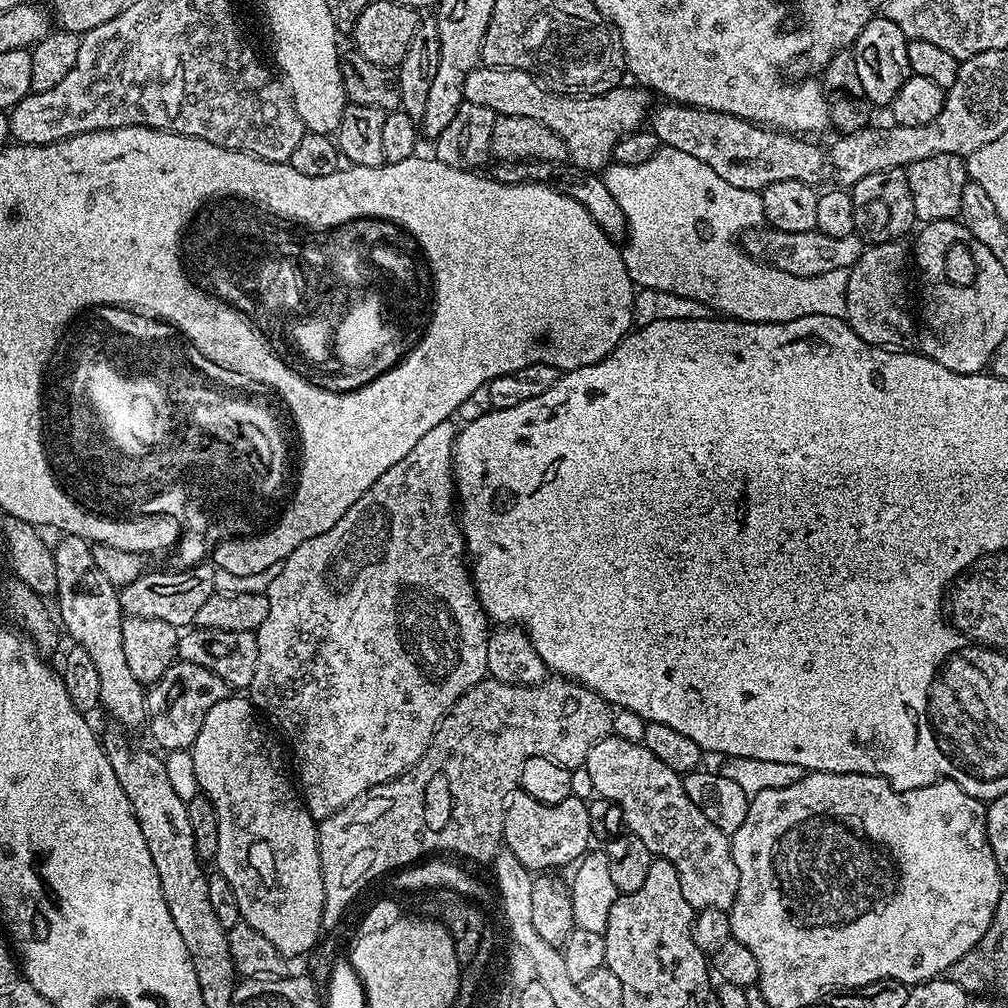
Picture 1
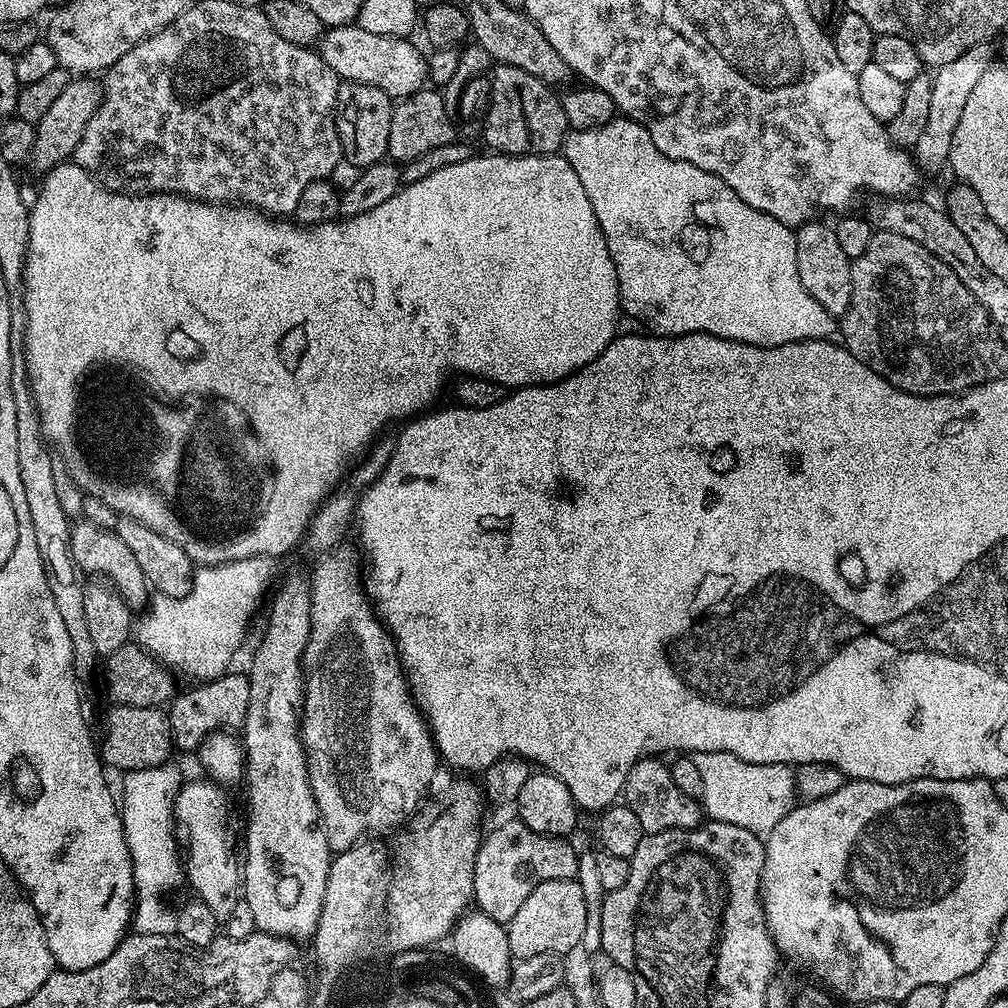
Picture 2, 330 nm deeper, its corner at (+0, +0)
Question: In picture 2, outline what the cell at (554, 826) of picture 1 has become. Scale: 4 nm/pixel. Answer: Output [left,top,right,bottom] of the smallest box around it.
[472,818,581,926]

